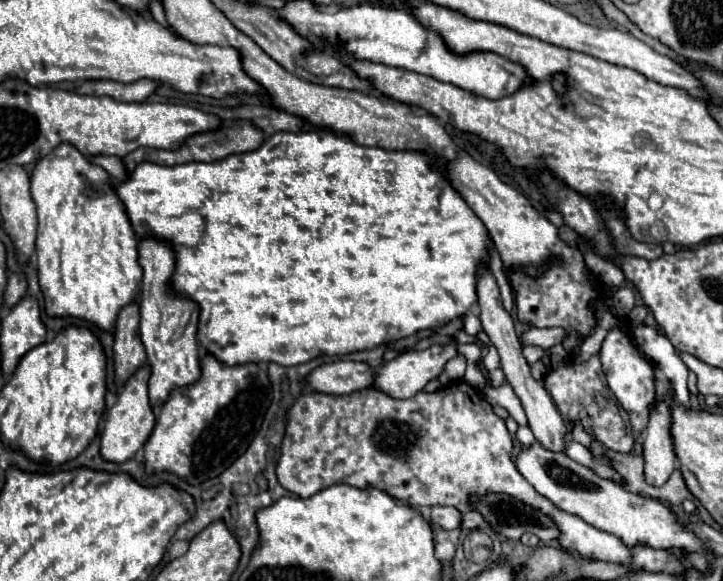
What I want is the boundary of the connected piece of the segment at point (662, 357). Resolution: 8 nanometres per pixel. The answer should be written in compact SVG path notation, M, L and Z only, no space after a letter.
M639 325L635 329L631 329L631 337L637 343L639 351L653 363L657 365L663 375L671 381L673 391L675 391L675 399L689 407L689 391L687 391L687 365L675 355L675 349L671 345L671 341L665 335L659 335L657 329L647 327L647 325Z

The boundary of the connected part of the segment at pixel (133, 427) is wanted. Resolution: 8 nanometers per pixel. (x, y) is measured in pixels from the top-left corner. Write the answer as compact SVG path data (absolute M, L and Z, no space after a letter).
M143 365L127 381L127 385L121 389L121 393L117 397L117 403L107 413L107 421L105 421L105 427L101 433L99 455L109 463L125 463L127 459L131 459L145 445L147 437L151 435L151 431L155 427L155 415L153 415L149 395L147 395L147 381L149 381L149 367Z

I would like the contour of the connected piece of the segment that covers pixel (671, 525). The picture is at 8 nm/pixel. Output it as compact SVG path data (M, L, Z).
M533 443L521 449L521 453L515 457L515 467L535 487L535 491L549 499L555 507L581 517L583 521L601 531L617 535L627 547L643 543L655 549L679 547L687 553L707 551L707 547L703 547L703 543L691 531L683 529L677 515L661 501L629 493L615 481L607 481L597 473L591 473L591 469L575 463L565 453L553 453L543 449L539 443Z

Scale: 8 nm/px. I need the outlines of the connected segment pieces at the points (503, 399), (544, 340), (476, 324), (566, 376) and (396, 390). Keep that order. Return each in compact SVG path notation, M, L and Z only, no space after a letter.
M509 383L501 385L501 387L491 387L487 385L483 391L481 391L481 397L491 403L491 405L501 405L509 411L509 415L519 423L519 425L527 425L527 417L525 417L525 411L521 407L521 401L519 397L515 395L515 391L511 389Z
M531 327L521 335L521 345L537 345L541 349L549 349L553 345L559 345L565 335L567 333L561 327L545 327L545 329Z
M467 313L465 317L463 317L463 329L469 333L469 335L477 335L479 331L481 331L481 321L479 321L479 317L477 317L477 313Z
M599 355L589 357L583 363L571 363L567 361L563 367L557 367L553 371L549 371L543 377L543 385L547 389L547 393L551 395L555 407L567 417L569 423L579 421L583 425L583 429L599 443L603 443L603 447L617 451L617 453L631 453L635 447L633 441L633 433L627 433L627 419L617 403L617 399L613 399L613 393L605 381L605 373L601 369L601 361Z
M455 341L449 343L449 345L443 345L443 347L441 345L431 345L425 351L405 351L399 357L387 361L379 371L375 371L373 389L379 389L393 399L409 399L415 393L419 393L427 385L427 381L435 379L441 373L441 369L445 367L445 363L455 355L457 355Z

